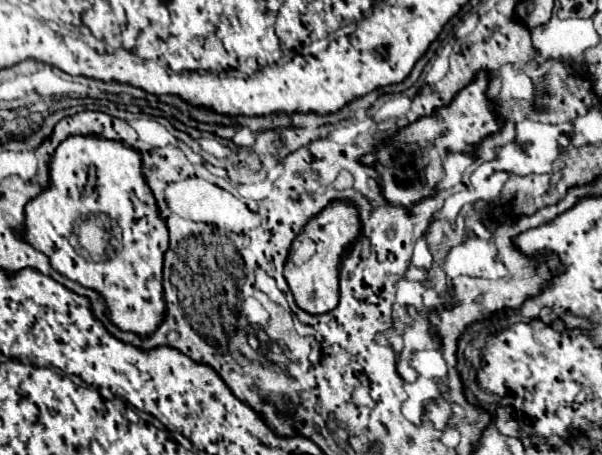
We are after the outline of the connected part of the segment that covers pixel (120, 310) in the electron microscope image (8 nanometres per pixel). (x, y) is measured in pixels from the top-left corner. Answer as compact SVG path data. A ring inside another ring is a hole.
M69 136L61 142L51 160L51 186L33 198L25 208L25 240L33 248L47 254L51 266L59 274L83 284L85 288L97 290L109 306L107 316L121 330L147 336L165 316L161 274L163 254L169 248L169 232L165 222L159 218L155 198L141 174L141 154L137 150L121 142L99 140L95 136ZM97 212L101 212L101 218L93 220L103 222L91 222L91 214Z

